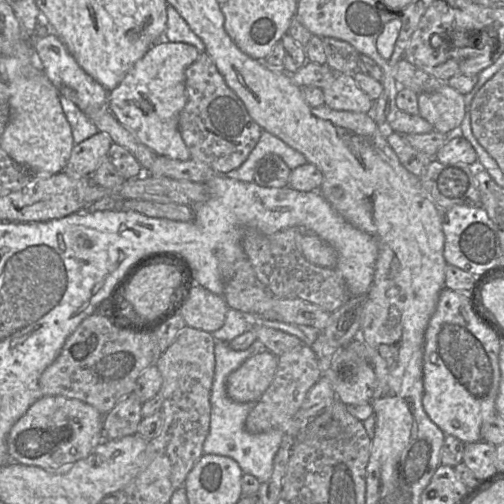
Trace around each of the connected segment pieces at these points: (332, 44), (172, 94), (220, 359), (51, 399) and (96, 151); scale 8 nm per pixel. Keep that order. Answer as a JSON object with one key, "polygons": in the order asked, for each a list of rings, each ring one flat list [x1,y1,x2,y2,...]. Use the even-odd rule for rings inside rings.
{"polygons":[[[320,37,326,55,326,64,336,73,357,71,359,52,343,40,332,37]],[[162,39,155,43,134,64,119,85,108,93,110,112,157,155,180,161,191,158,181,137,178,120,187,101,185,70,199,54,200,52,191,44]],[[256,340,248,349,235,351,227,342,216,341,215,345,215,373,210,395,211,419,209,433,203,445,204,455,220,455,235,460,244,474,256,477,260,483,267,482,273,473,274,458,284,439,284,433,279,429,260,434,249,434,245,430,245,421,256,403,237,403,232,401,226,391,228,376,238,369,247,359,267,350]],[[42,396,13,425,8,438,8,451,12,462,59,468,86,458,103,440,103,419,95,407,64,396]],[[97,131,90,138,75,144,64,172,71,177,91,177,112,144,108,134]]]}

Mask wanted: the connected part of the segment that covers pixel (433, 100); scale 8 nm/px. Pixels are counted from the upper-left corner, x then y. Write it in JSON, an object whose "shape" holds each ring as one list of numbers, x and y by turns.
{"shape":[[447,82,434,91,418,94,419,115,428,121,435,131,448,134,458,128,465,116,464,95]]}

